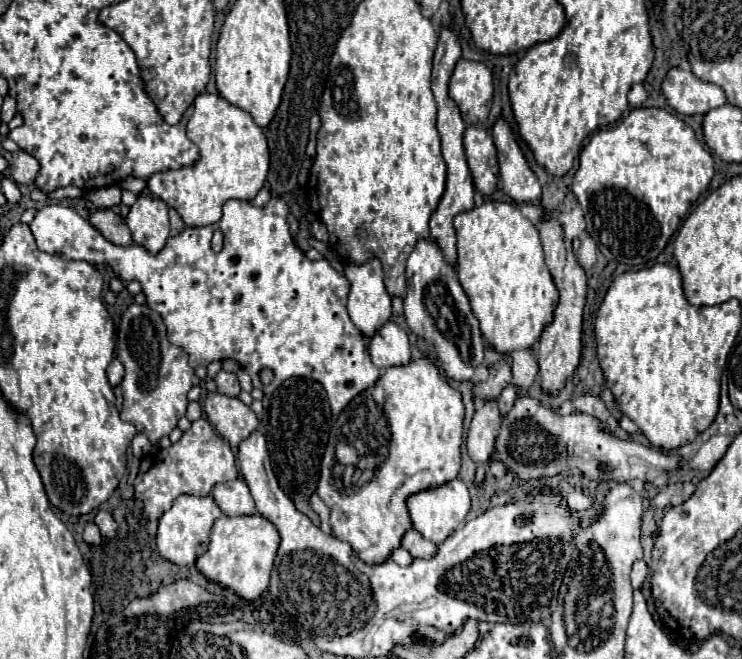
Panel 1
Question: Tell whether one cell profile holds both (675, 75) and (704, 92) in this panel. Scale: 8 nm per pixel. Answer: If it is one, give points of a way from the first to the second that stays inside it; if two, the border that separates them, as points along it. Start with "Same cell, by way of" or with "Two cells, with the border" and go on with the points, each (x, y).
Same cell, by way of (688, 76)

